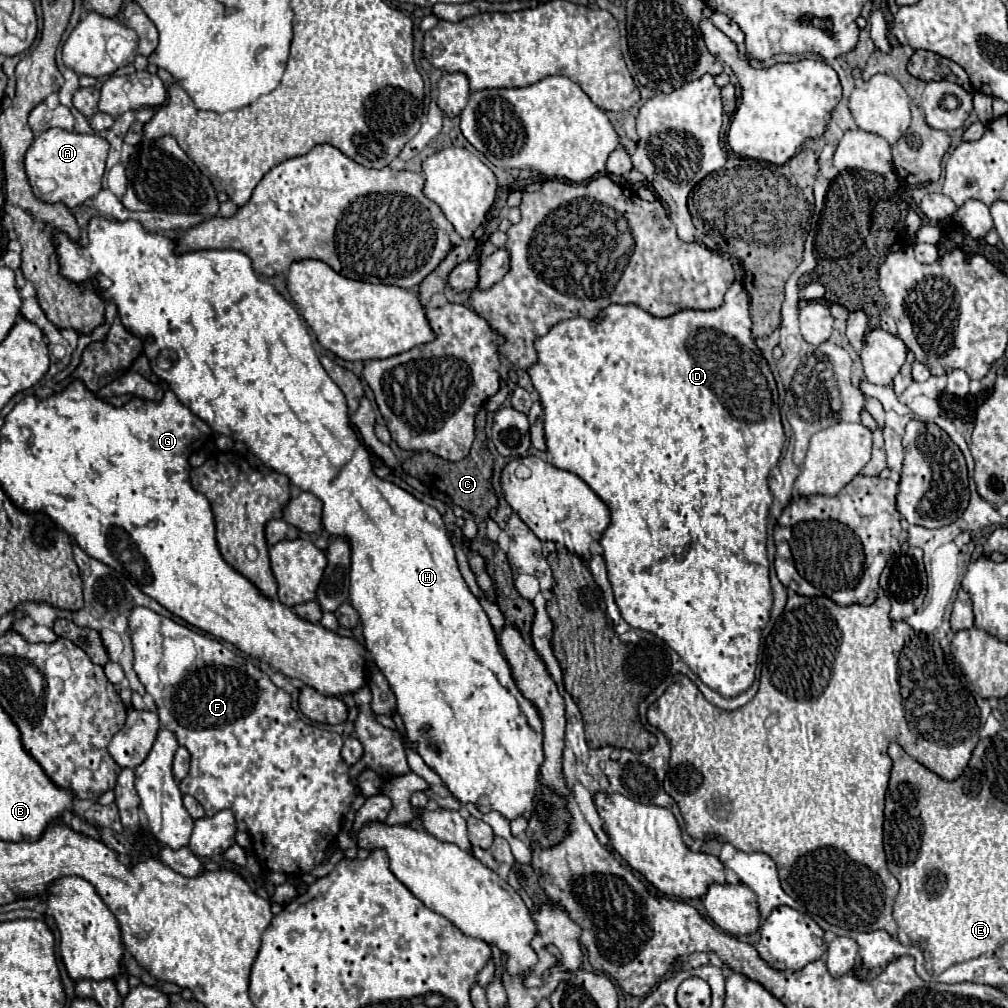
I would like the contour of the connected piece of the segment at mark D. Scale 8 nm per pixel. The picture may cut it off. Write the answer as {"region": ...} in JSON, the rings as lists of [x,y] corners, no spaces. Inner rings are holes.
{"region":[[[733,283],[721,307],[713,311],[687,309],[665,319],[653,317],[637,305],[609,305],[595,321],[575,317],[557,323],[545,337],[539,337],[535,341],[535,349],[539,355],[539,363],[529,369],[529,375],[535,389],[539,391],[545,411],[543,423],[547,453],[551,453],[555,467],[579,475],[609,507],[611,513],[611,523],[601,535],[599,545],[603,547],[607,575],[621,617],[631,627],[643,629],[663,639],[689,665],[689,669],[719,695],[735,697],[747,691],[755,679],[761,631],[767,625],[773,607],[767,559],[767,517],[773,495],[769,491],[767,477],[771,467],[777,465],[785,443],[785,433],[777,407],[777,387],[767,361],[763,359],[751,337],[747,291],[743,291],[741,283]]]}

